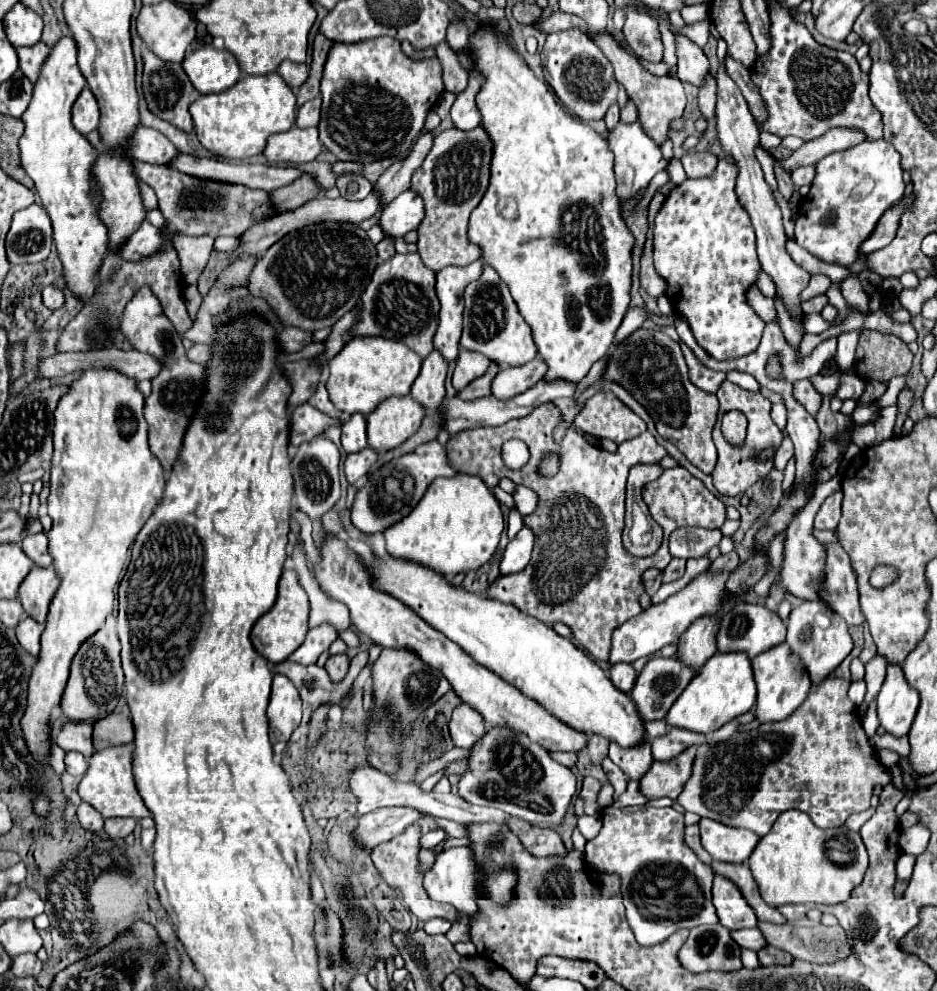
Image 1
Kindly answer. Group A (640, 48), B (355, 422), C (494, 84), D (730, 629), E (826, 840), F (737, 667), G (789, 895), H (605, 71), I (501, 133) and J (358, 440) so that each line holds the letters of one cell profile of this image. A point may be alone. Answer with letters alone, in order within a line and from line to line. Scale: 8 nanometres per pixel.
A
B J
C I
D
E G
F
H

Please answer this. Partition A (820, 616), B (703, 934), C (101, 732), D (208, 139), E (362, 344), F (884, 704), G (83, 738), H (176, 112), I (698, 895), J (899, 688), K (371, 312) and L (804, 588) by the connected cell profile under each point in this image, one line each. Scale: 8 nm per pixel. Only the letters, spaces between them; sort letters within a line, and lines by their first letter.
A
B
C
D
E
F J
G
H
I
K
L

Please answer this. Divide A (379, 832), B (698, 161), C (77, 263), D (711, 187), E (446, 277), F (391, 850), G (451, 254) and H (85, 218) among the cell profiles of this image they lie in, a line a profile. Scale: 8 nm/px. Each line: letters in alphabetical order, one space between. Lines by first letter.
A
B
C H
D
E
F
G

